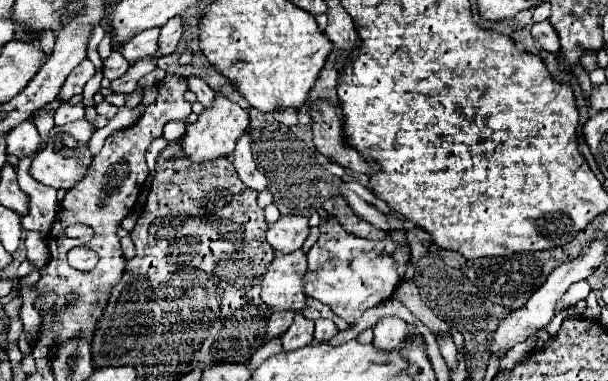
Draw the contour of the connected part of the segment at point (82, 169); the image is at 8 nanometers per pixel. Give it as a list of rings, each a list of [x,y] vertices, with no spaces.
[[[86,119],[68,123],[68,125],[60,125],[60,127],[54,125],[50,129],[50,137],[46,141],[46,147],[32,161],[30,175],[36,181],[50,185],[54,189],[74,187],[74,183],[78,183],[88,173],[88,167],[92,163],[92,155],[88,151],[88,139],[90,139],[92,133],[94,133],[94,127]]]

